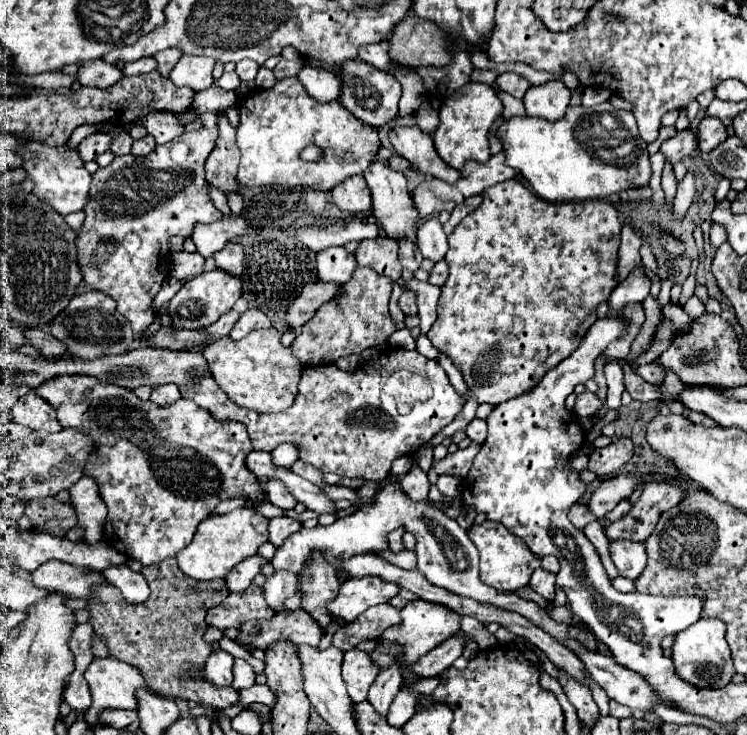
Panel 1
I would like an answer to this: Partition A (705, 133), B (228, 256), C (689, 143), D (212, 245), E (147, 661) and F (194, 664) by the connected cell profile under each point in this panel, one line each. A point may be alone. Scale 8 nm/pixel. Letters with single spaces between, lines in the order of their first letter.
A
B
C
D
E F

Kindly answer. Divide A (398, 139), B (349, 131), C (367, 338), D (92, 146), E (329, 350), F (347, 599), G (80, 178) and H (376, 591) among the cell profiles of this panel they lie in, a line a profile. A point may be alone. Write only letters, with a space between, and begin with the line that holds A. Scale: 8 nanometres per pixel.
A
B
C E
D
F H
G

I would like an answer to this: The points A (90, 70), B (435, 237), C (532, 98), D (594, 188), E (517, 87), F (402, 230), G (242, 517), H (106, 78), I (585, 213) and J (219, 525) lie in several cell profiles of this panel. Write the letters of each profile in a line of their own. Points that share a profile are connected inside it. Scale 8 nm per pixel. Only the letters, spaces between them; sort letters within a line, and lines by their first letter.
A H
B
C
D
E
F
G J
I

